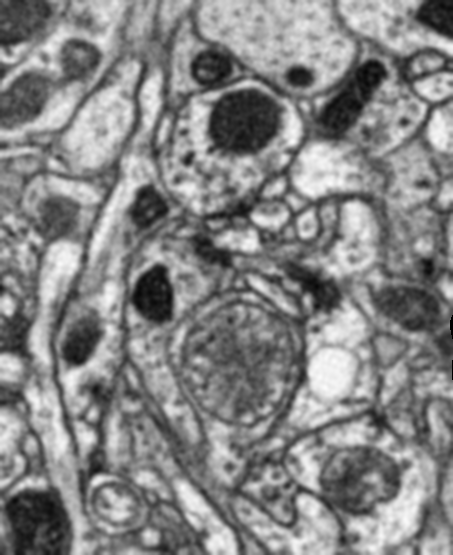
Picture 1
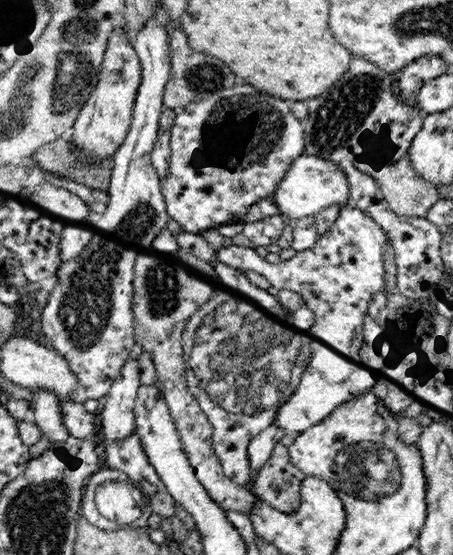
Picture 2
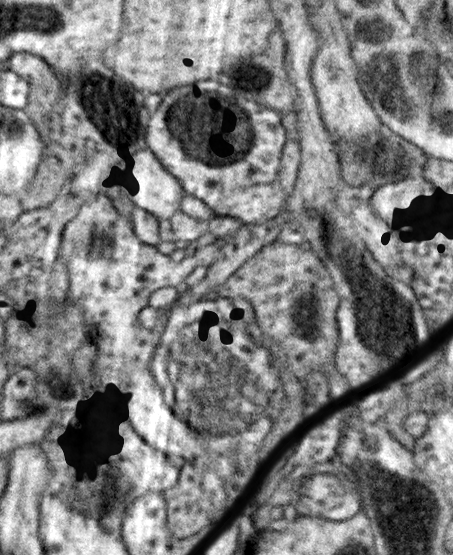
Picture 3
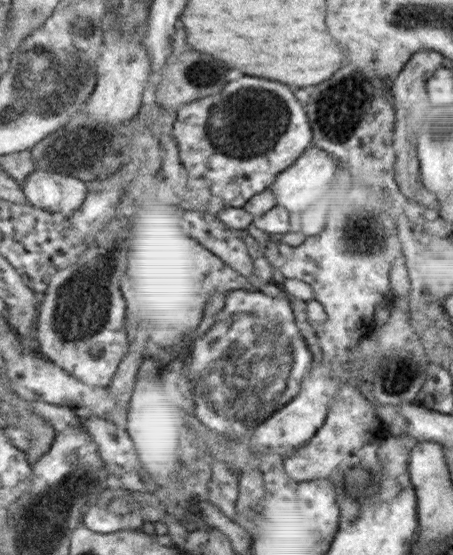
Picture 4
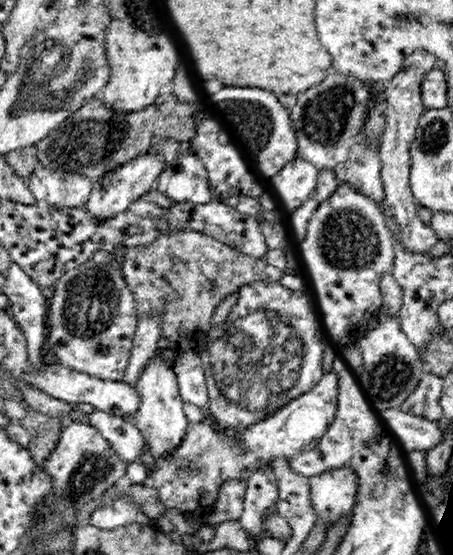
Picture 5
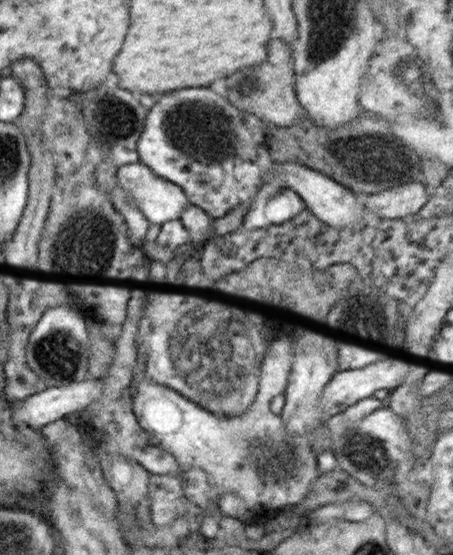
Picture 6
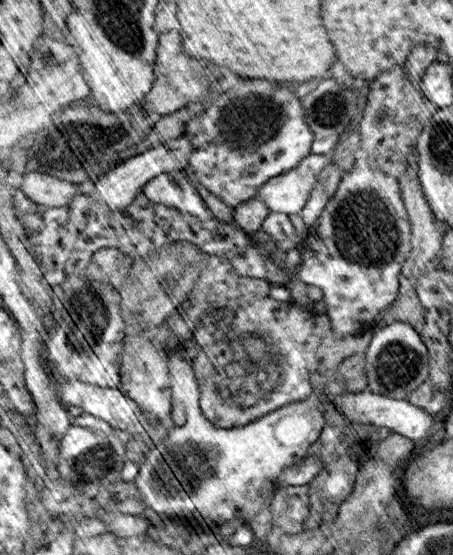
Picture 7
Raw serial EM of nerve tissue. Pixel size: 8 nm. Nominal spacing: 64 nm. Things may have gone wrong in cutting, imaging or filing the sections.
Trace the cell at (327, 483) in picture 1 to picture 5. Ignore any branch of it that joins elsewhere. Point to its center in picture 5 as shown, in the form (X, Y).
(389, 522)

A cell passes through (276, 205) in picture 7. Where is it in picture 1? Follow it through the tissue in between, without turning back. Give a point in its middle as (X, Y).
(324, 169)

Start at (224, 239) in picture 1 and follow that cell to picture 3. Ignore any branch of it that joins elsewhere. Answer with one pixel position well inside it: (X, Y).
(111, 273)

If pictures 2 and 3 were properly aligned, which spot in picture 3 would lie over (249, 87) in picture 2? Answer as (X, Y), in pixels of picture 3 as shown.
(203, 83)

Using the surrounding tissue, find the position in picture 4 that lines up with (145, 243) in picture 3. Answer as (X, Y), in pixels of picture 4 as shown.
(314, 235)

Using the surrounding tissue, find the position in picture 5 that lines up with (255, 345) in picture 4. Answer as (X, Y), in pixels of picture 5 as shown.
(269, 337)

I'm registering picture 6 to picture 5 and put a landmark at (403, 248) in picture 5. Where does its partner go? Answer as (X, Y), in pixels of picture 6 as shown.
(32, 260)

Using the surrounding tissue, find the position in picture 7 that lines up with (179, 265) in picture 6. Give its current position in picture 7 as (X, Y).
(269, 251)

